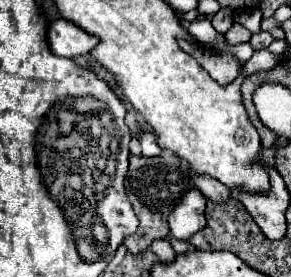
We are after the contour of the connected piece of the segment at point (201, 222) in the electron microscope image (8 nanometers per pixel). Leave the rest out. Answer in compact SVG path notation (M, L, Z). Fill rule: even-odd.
M189 190L183 202L169 214L171 236L177 240L189 240L195 232L205 228L205 204L207 198L197 190Z

